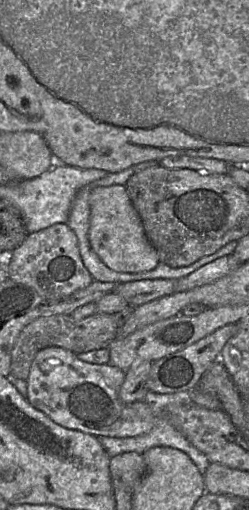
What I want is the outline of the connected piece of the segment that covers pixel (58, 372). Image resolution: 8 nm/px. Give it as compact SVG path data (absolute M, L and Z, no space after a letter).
M61 347L38 351L32 360L27 383L26 400L56 424L96 437L128 438L148 433L155 416L144 401L123 404L118 397L125 372L108 364L90 364Z

